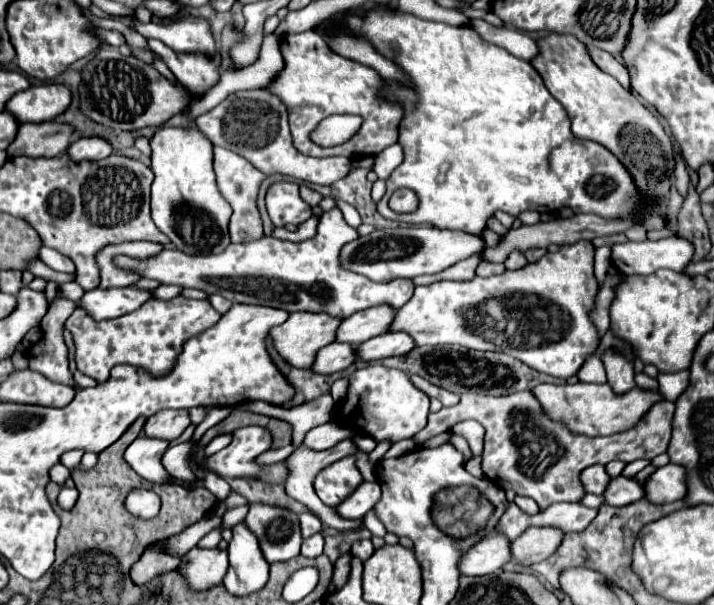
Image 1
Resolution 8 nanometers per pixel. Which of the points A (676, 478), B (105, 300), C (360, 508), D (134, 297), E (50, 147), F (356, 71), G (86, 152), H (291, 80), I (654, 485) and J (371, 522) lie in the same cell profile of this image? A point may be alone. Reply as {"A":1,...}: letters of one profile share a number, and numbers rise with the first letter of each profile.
{"A":1,"B":2,"C":3,"D":2,"E":4,"F":5,"G":6,"H":5,"I":1,"J":7}

